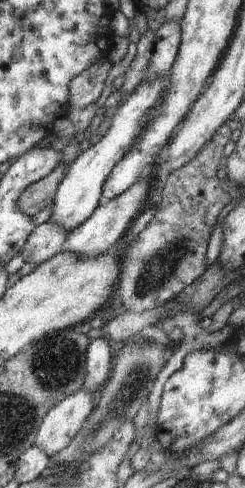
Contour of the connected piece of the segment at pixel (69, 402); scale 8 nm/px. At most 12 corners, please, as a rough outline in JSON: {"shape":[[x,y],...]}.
{"shape":[[80,389],[53,406],[35,445],[52,458],[72,442],[95,407]]}

